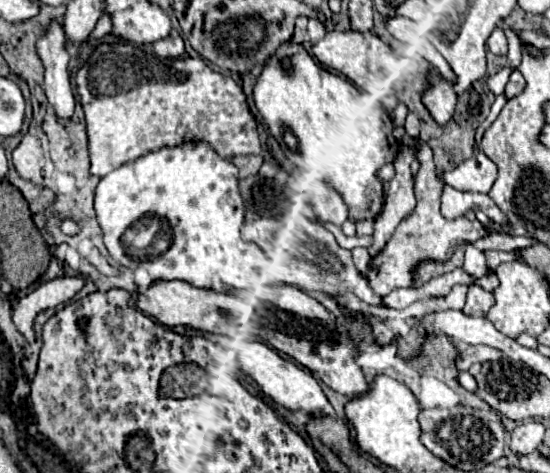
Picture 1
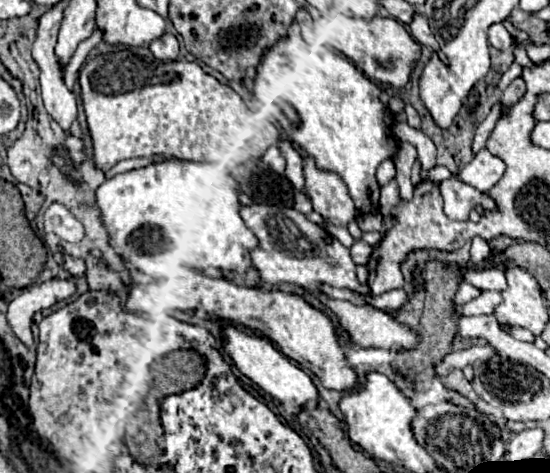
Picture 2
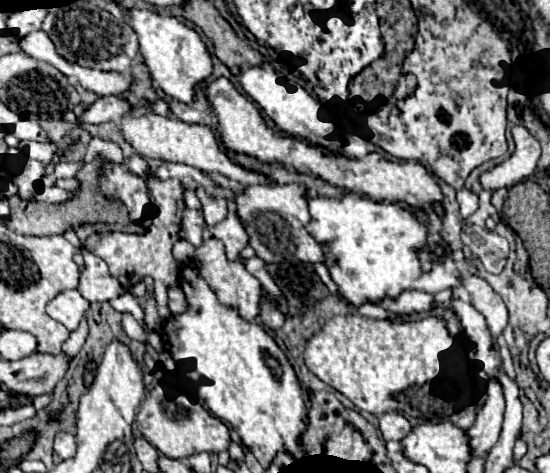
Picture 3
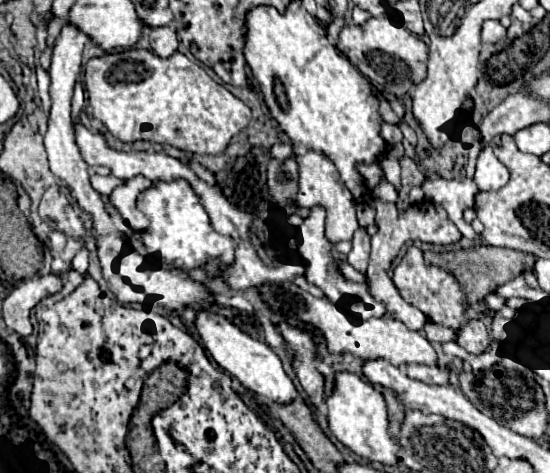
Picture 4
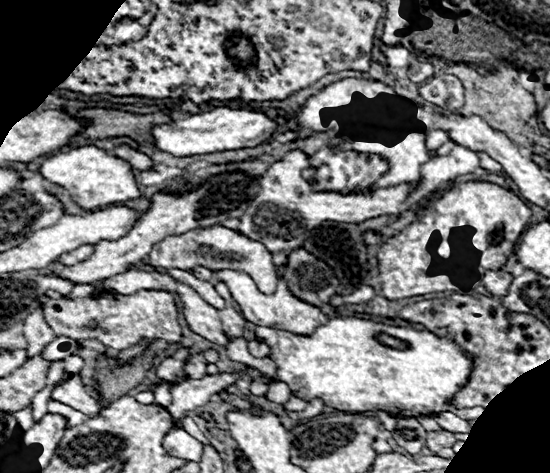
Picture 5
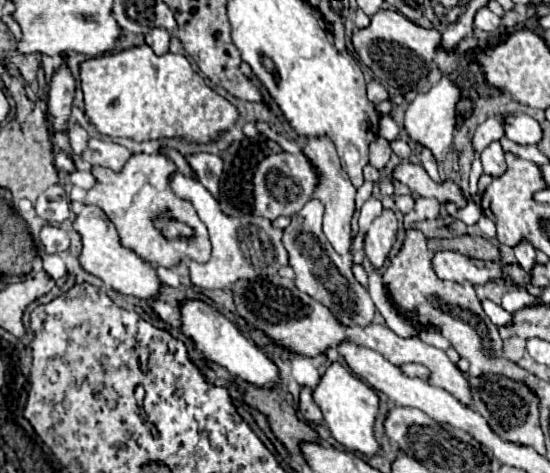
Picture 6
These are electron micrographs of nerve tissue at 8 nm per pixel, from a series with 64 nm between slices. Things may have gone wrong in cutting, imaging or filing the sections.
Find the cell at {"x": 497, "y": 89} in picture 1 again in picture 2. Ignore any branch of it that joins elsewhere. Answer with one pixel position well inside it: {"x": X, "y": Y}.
{"x": 515, "y": 70}

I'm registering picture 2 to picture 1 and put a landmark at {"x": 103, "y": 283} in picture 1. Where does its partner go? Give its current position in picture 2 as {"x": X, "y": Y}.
{"x": 102, "y": 285}

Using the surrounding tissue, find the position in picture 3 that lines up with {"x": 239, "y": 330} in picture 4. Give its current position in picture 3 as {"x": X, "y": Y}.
{"x": 306, "y": 141}

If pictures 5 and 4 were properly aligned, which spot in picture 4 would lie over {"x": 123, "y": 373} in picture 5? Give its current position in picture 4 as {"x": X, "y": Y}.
{"x": 478, "y": 259}

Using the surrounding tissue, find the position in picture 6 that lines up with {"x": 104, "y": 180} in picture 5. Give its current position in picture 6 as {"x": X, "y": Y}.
{"x": 347, "y": 402}

